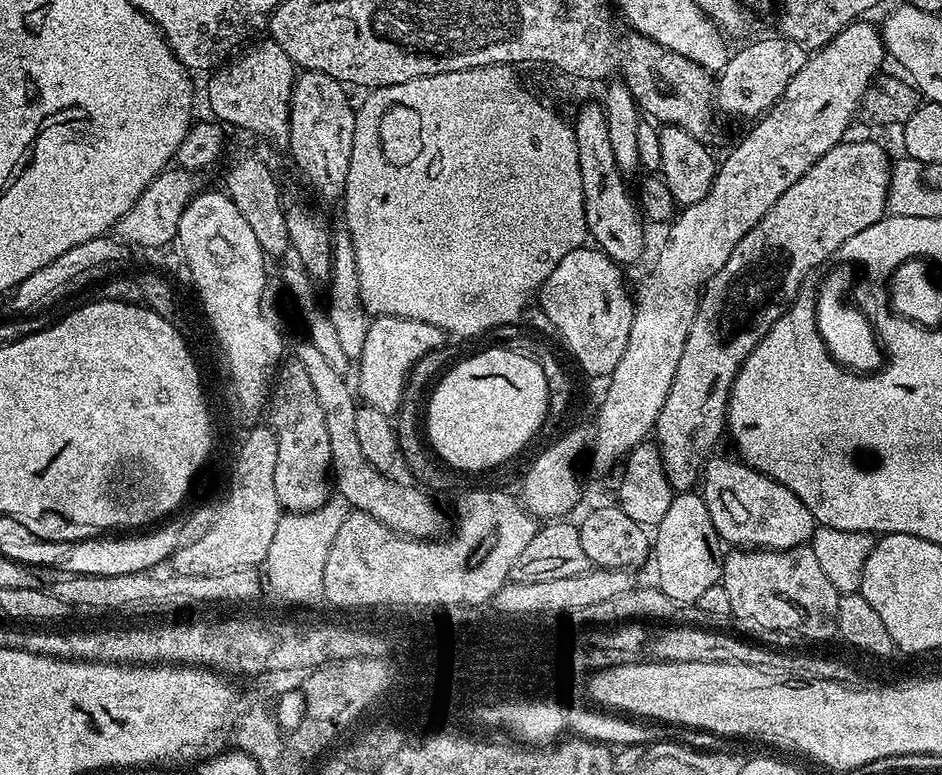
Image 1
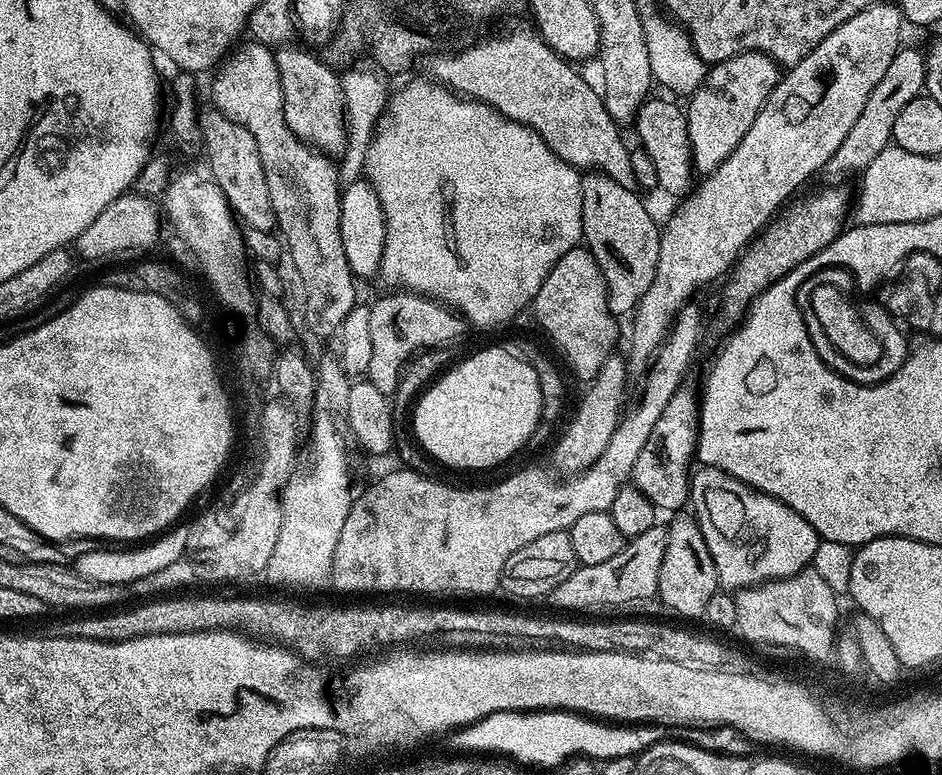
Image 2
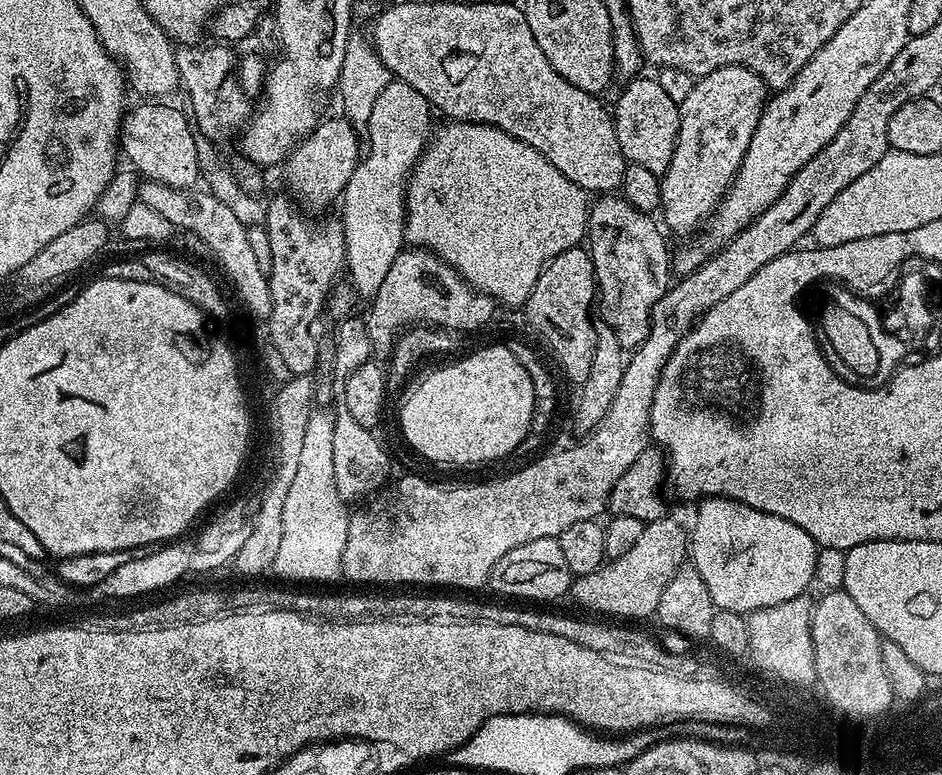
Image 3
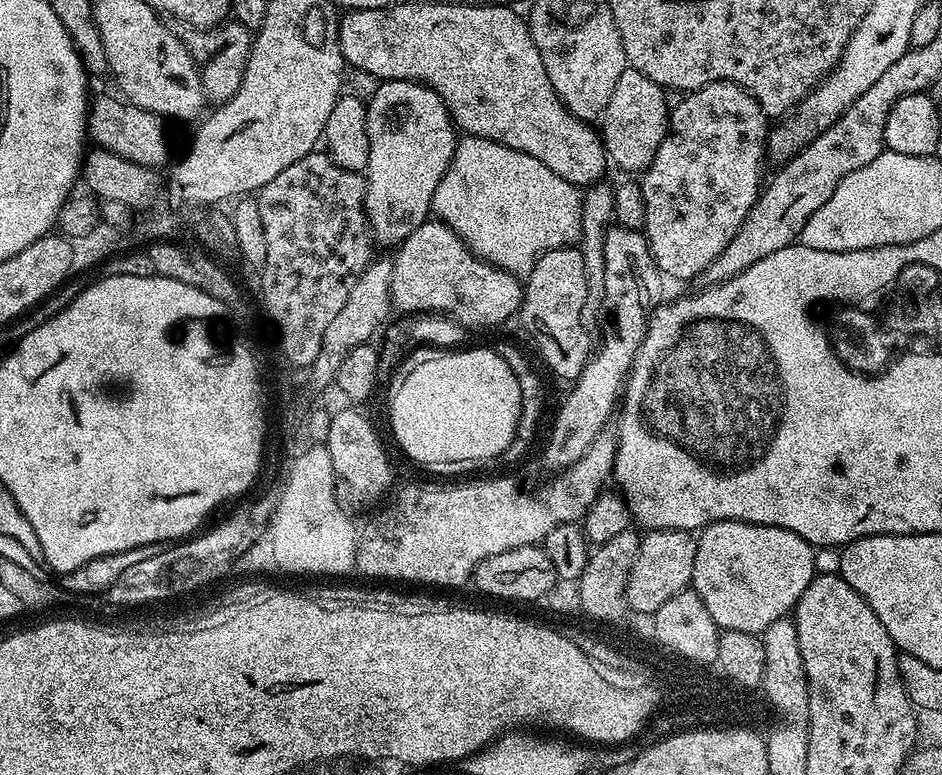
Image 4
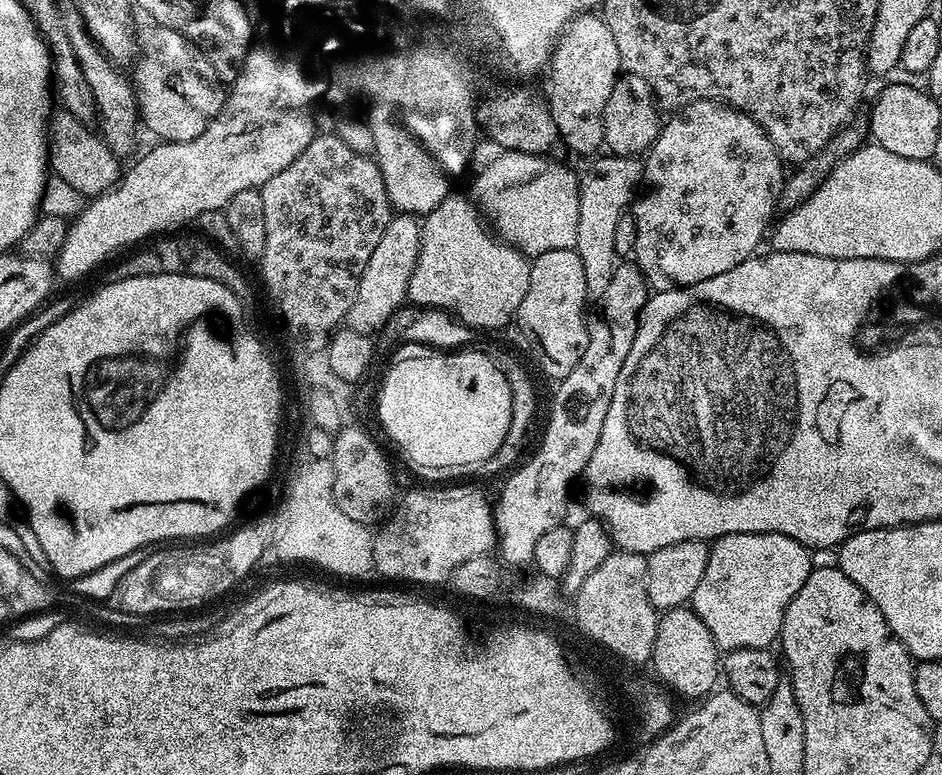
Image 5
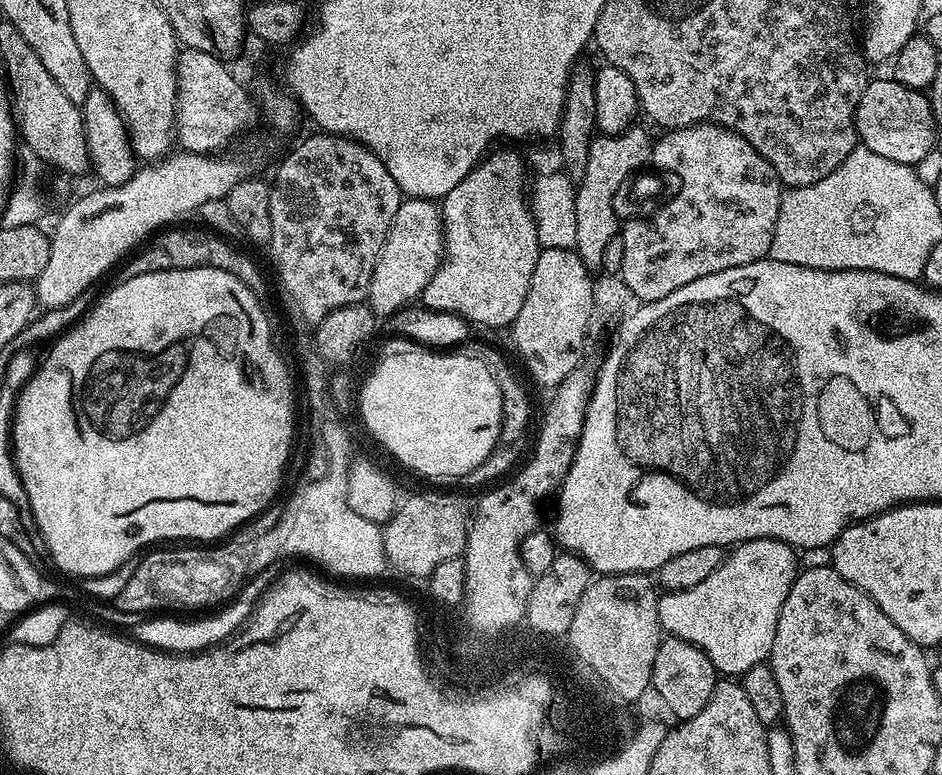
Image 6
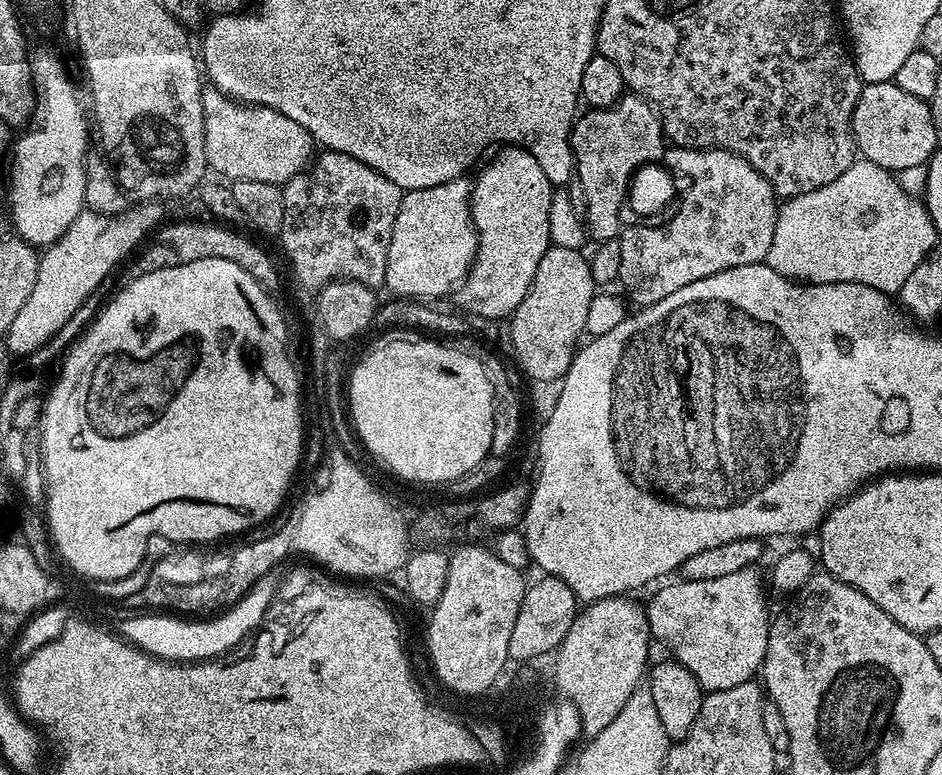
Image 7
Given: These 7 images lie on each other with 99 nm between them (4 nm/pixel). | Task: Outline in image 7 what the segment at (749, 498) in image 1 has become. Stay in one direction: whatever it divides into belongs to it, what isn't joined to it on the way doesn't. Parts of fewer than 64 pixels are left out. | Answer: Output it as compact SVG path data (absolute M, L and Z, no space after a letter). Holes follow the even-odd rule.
M751 566L707 582L680 578L677 584L657 587L652 601L647 601L653 637L659 643L661 640L675 660L694 674L705 693L730 690L730 686L753 679L764 667L770 611L764 601L765 581L760 581L756 570Z

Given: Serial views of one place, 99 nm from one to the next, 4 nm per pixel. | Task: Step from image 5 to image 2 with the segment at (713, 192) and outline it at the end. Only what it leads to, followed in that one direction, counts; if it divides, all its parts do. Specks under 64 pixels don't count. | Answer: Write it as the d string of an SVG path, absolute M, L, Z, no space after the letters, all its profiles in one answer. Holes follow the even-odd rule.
M743 52L709 67L703 82L686 104L692 167L697 173L718 170L718 166L730 158L742 138L746 138L746 130L750 130L758 110L762 110L766 98L770 98L781 79L781 65L765 52Z

